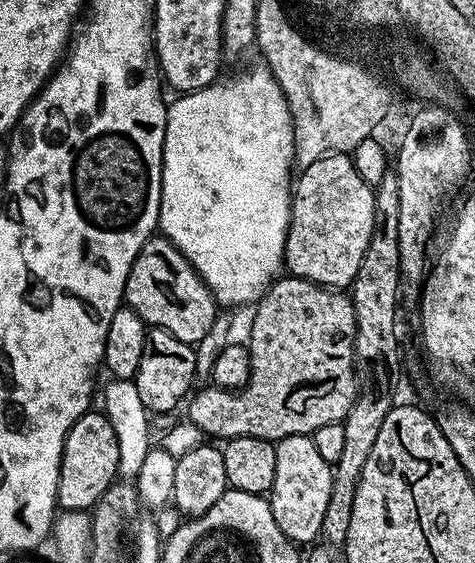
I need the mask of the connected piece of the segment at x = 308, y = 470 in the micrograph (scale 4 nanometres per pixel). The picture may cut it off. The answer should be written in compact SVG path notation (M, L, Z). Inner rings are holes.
M288 435L286 439L276 440L275 446L275 481L267 495L269 508L288 539L297 545L312 544L312 539L320 536L323 512L327 510L327 501L331 498L333 468L319 457L312 435Z

